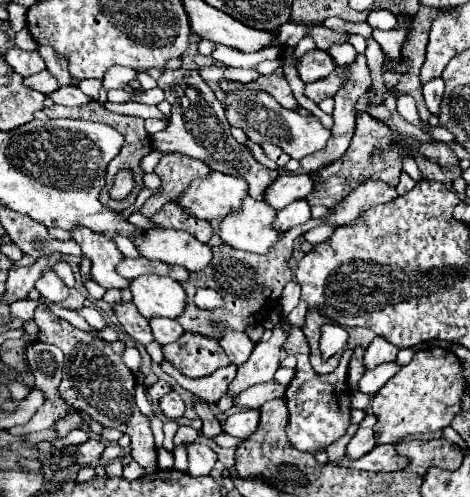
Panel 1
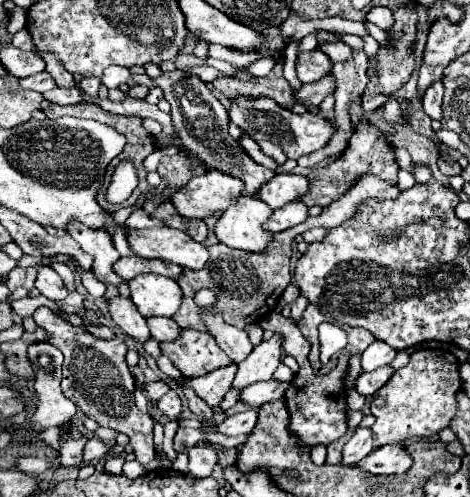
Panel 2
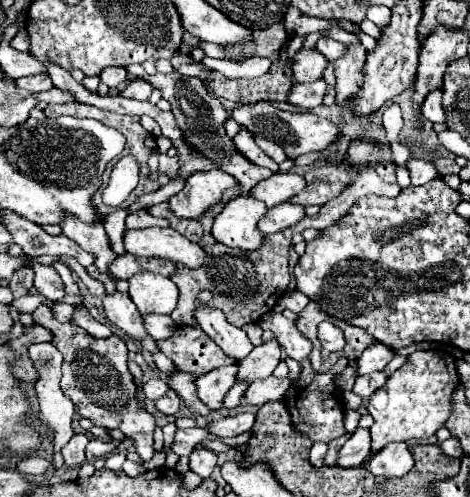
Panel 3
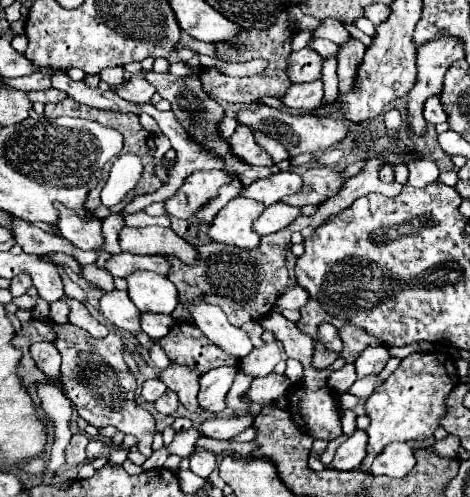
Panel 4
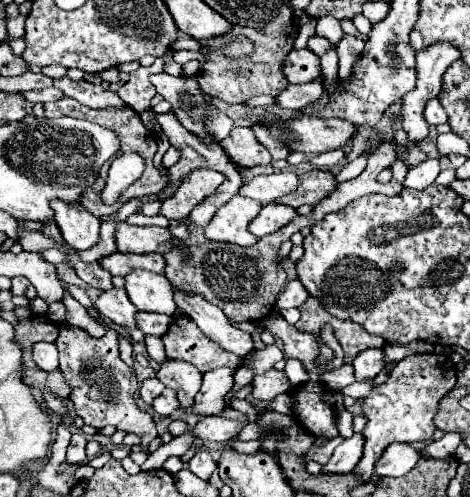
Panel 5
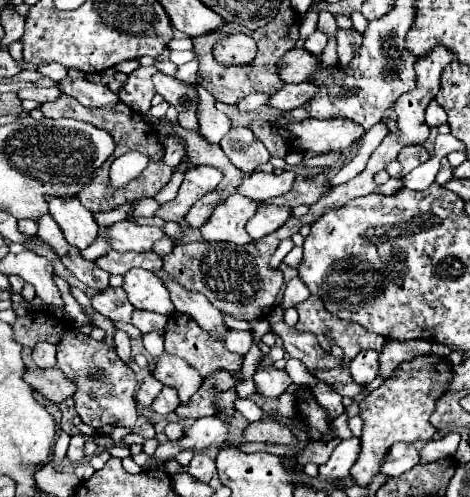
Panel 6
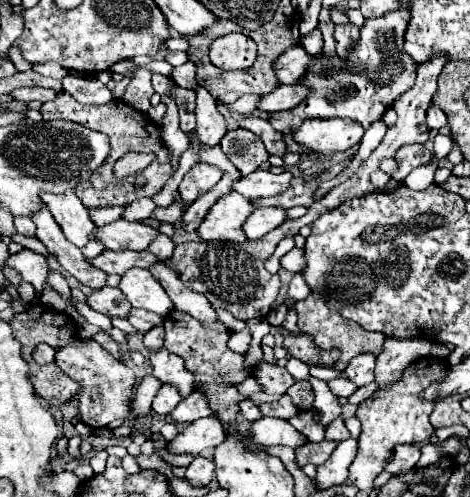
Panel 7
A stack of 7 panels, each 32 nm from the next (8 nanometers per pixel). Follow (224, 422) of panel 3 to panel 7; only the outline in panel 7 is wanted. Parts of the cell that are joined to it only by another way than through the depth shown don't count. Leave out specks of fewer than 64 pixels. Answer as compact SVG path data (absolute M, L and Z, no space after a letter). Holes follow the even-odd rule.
M208 416L208 418L194 420L188 428L184 428L170 442L170 450L174 454L190 452L190 454L196 456L196 454L200 454L206 448L218 446L224 438L226 438L224 424L220 420L216 420L216 416Z

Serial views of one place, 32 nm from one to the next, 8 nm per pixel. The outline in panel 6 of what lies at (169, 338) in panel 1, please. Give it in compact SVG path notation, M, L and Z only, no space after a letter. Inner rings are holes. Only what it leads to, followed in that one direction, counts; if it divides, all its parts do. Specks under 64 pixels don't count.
M136 310L132 314L132 324L142 332L164 332L166 324L168 324L168 316L164 314L156 314L156 312L144 312L144 310Z

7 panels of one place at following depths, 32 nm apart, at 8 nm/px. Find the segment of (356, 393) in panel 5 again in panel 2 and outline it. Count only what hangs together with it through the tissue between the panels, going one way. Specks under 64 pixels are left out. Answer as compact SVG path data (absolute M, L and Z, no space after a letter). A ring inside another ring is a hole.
M382 366L382 368L374 370L374 372L364 372L360 376L360 380L356 382L356 390L360 394L364 394L364 396L372 396L390 380L390 376L394 372L396 372L396 368L392 368L392 366Z

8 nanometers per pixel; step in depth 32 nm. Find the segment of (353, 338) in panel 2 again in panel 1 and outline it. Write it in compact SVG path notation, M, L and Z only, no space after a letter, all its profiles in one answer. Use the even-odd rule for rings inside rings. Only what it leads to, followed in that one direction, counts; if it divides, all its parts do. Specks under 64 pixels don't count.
M346 328L346 332L350 334L348 336L348 344L346 344L346 348L354 348L354 346L362 346L362 348L366 348L372 340L374 340L374 332L372 330L366 330L366 328Z

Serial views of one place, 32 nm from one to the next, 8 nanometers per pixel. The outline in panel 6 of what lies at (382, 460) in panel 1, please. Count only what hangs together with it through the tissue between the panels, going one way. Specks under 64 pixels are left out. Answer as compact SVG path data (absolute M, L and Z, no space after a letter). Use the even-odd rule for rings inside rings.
M394 444L384 456L384 462L380 466L380 474L400 476L400 474L408 472L410 468L414 468L418 462L420 462L420 454L418 454L416 446L412 446L412 444Z

